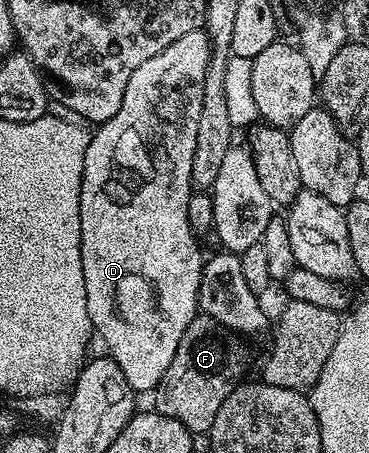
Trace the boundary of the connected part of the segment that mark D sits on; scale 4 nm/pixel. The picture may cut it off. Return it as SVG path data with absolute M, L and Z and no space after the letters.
M197 30L190 34L182 34L178 42L170 42L162 54L154 54L154 58L146 58L134 74L130 74L130 82L126 82L126 94L122 94L122 106L118 106L118 114L106 123L99 125L91 133L86 146L86 158L82 166L82 190L80 191L80 225L82 226L82 278L86 282L86 310L90 314L93 333L105 344L107 355L118 362L122 374L126 374L126 382L130 382L132 391L137 394L151 393L158 386L162 374L166 374L166 366L174 358L174 350L178 350L178 342L182 342L182 334L186 334L186 326L198 315L198 286L202 278L202 270L206 259L200 253L197 237L190 230L190 218L186 218L188 199L194 191L192 183L192 166L194 164L194 146L198 143L198 114L202 114L202 86L206 82L206 70L210 62L212 43L208 40L207 31Z

